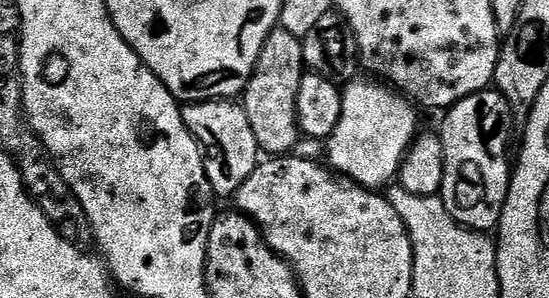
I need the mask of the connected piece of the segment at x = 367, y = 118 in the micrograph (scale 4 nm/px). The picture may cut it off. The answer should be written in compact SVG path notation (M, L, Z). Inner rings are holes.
M358 76L344 83L343 112L339 124L335 124L335 132L327 140L327 162L340 177L350 182L366 188L385 188L398 177L405 153L419 133L418 111L414 103L396 89L377 80L364 82L363 78Z

